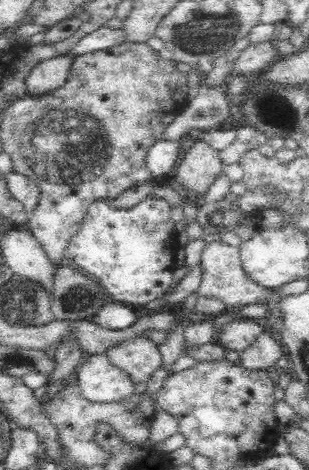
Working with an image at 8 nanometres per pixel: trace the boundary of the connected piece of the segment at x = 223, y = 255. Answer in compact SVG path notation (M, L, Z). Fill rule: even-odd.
M212 241L207 243L199 266L202 267L202 282L199 288L199 297L215 298L225 305L225 311L234 307L249 306L249 304L265 303L269 307L267 316L260 320L262 327L271 332L276 339L281 340L281 334L284 328L282 320L282 311L280 303L282 302L281 294L272 292L271 289L265 289L253 283L249 276L245 275L242 268L240 250L237 247L229 246L223 241Z

